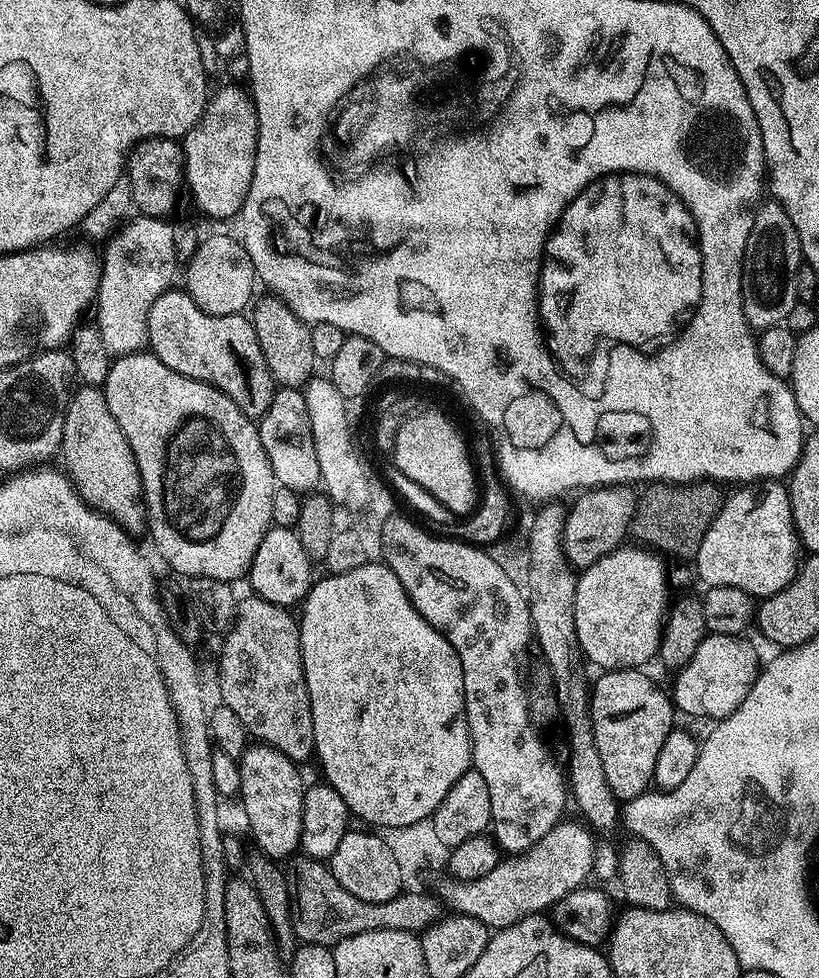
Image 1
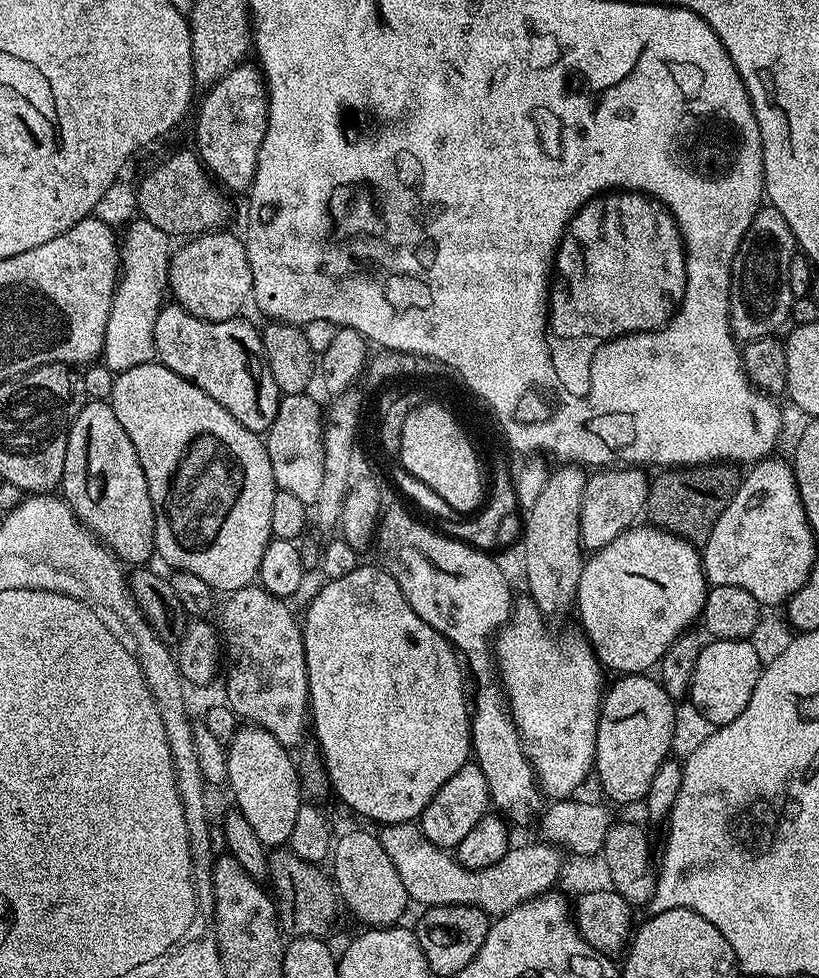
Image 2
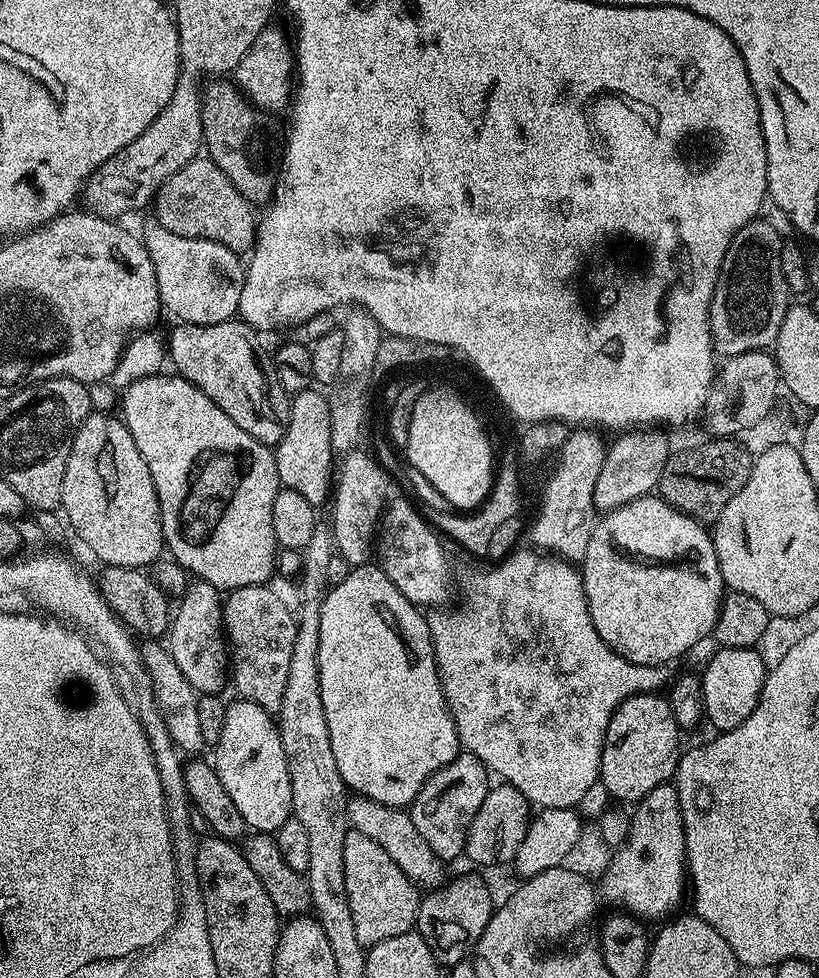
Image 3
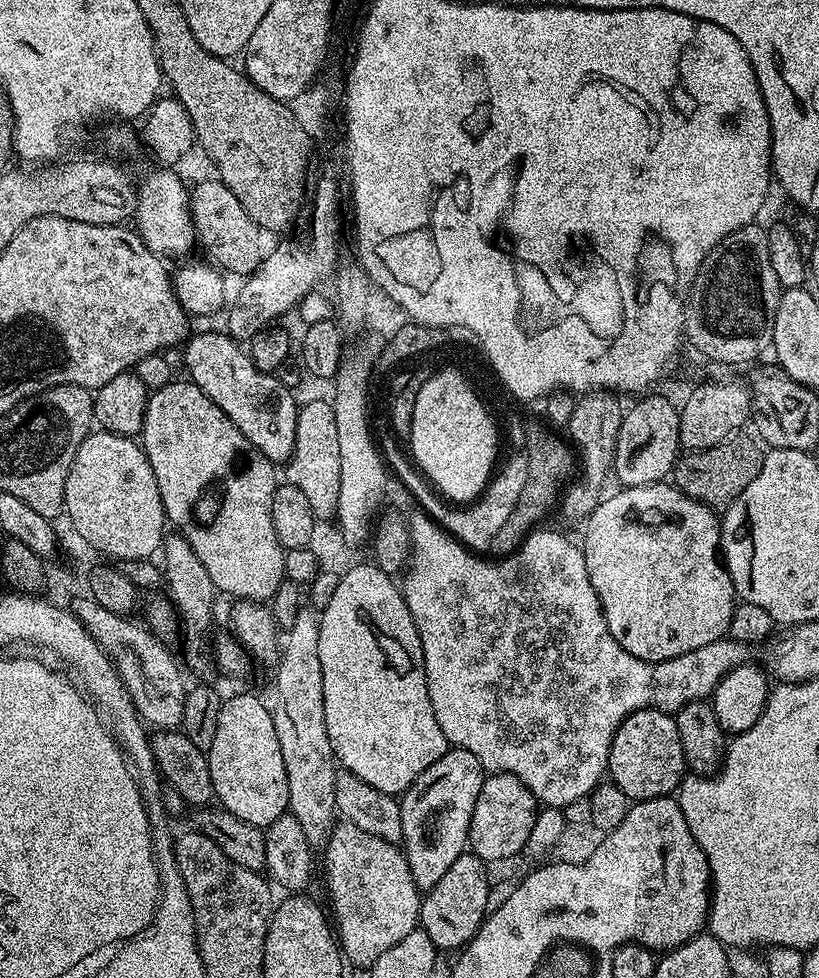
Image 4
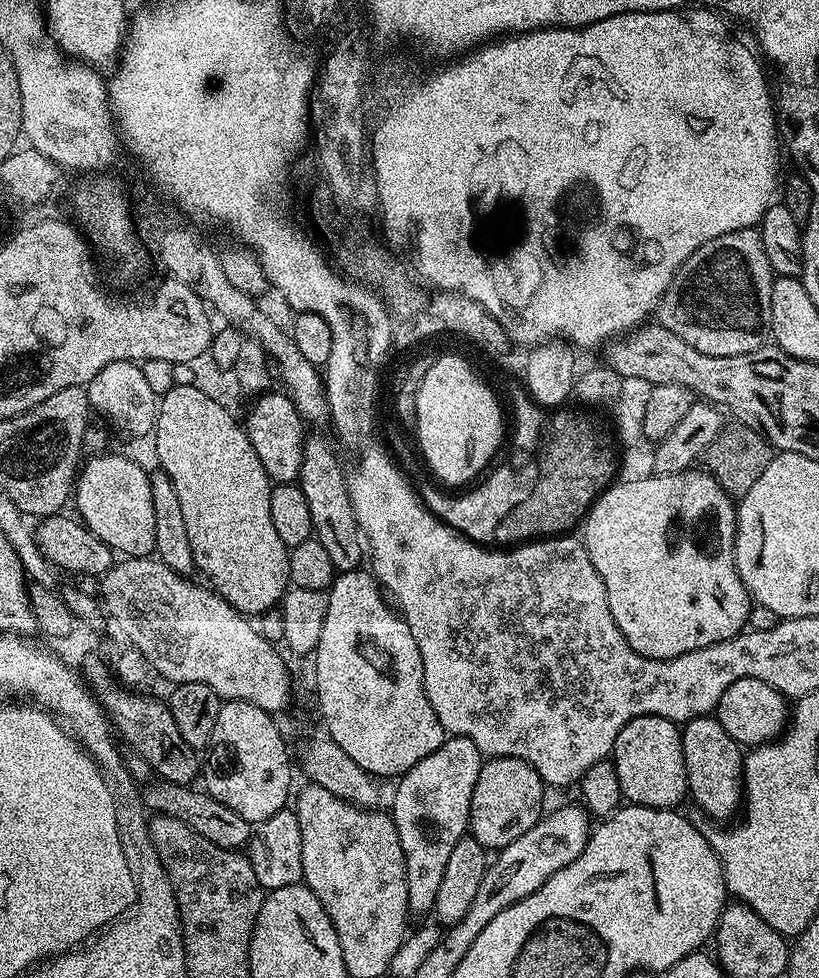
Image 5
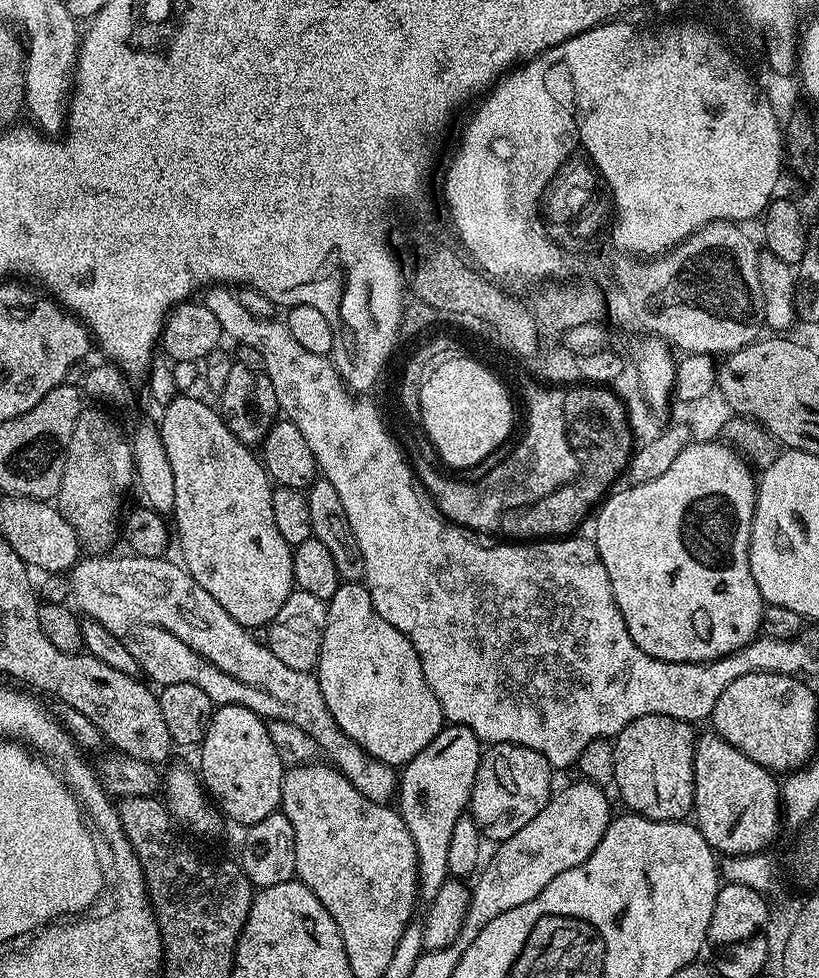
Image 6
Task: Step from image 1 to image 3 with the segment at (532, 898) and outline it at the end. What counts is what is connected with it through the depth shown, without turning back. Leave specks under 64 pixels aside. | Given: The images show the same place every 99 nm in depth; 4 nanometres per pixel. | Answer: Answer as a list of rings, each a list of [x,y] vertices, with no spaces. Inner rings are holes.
[[[356,796],[347,801],[347,823],[351,831],[366,834],[366,838],[378,842],[390,858],[394,858],[394,866],[406,874],[412,883],[424,890],[433,890],[445,883],[445,861],[438,859],[430,846],[426,846],[426,840],[422,834],[418,834],[418,826],[414,826],[411,815],[405,809],[392,806],[382,806],[380,802],[374,802],[365,796]]]

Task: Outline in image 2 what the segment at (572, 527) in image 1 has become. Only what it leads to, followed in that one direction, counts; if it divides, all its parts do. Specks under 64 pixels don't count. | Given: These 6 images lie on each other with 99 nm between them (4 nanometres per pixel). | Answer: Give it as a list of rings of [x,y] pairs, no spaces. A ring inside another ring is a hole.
[[[613,466],[596,470],[588,476],[582,494],[580,511],[580,543],[589,553],[602,546],[610,546],[618,534],[637,523],[639,516],[645,515],[648,507],[648,486],[650,476],[640,466]]]

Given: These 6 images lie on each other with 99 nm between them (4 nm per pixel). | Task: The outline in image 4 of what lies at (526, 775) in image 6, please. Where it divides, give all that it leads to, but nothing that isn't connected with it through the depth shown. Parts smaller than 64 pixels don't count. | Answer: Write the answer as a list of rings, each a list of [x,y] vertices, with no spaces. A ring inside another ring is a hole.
[[[494,772],[485,775],[482,790],[478,790],[478,802],[474,802],[474,814],[470,818],[468,848],[485,862],[508,860],[525,851],[527,839],[534,829],[538,813],[536,795],[514,774]]]

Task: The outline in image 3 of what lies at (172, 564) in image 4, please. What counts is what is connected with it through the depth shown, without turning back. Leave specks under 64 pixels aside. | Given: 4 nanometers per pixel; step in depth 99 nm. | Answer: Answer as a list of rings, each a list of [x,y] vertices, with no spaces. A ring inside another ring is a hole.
[[[193,579],[185,587],[183,596],[175,605],[170,627],[166,633],[166,647],[174,658],[182,678],[198,694],[223,693],[230,680],[230,653],[224,634],[224,605],[221,593],[204,580]]]

